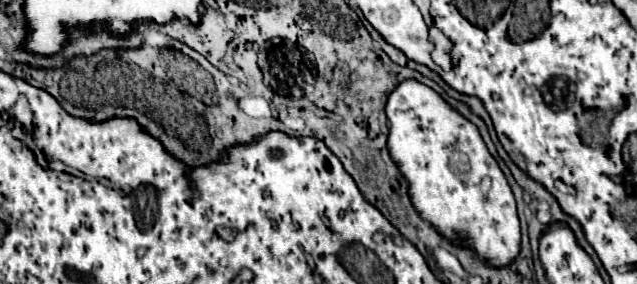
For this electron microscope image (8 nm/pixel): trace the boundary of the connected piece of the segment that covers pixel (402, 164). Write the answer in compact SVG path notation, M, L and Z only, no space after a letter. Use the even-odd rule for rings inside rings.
M417 80L401 82L389 94L385 112L391 122L387 148L407 178L411 200L423 220L453 242L467 238L467 244L493 266L511 264L521 243L517 208L513 192L479 130L445 104L437 92ZM435 212L443 212L451 220L437 218Z

